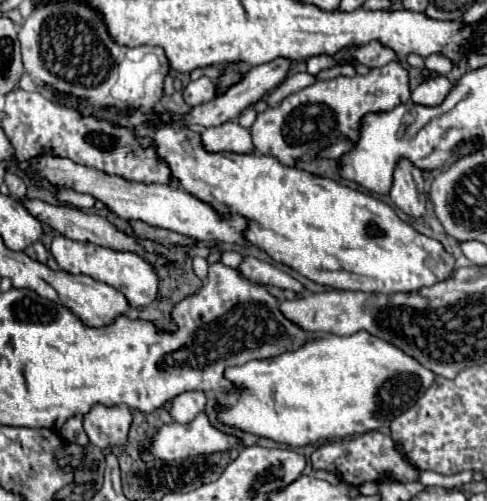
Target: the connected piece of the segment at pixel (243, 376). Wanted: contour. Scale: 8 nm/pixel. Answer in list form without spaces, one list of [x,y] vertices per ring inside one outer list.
[[[361,330],[351,336],[317,336],[317,340],[311,340],[297,352],[285,352],[285,356],[277,356],[273,360],[251,360],[243,366],[227,368],[225,378],[237,384],[241,392],[237,398],[239,402],[231,404],[231,408],[227,408],[227,404],[219,406],[221,422],[281,444],[305,446],[319,440],[343,438],[389,426],[395,416],[405,412],[409,404],[415,404],[415,400],[423,396],[423,392],[433,384],[435,374],[413,356],[401,352],[395,344]]]

